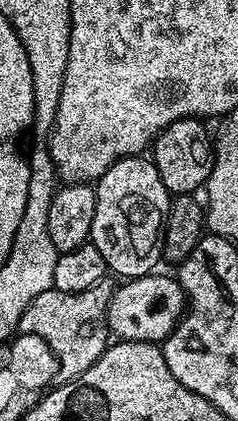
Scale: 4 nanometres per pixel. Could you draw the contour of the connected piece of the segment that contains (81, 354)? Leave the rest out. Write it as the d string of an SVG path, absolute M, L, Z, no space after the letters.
M102 281L86 291L67 293L66 295L62 291L52 289L39 293L39 297L35 297L35 301L31 301L31 305L27 305L27 309L19 321L17 331L20 334L38 335L40 339L47 341L47 345L52 349L55 358L57 358L59 375L62 380L74 379L77 375L82 375L87 369L91 369L91 365L95 365L95 361L99 361L99 357L111 342L107 312L114 288L112 286L108 287L107 284L108 282Z

